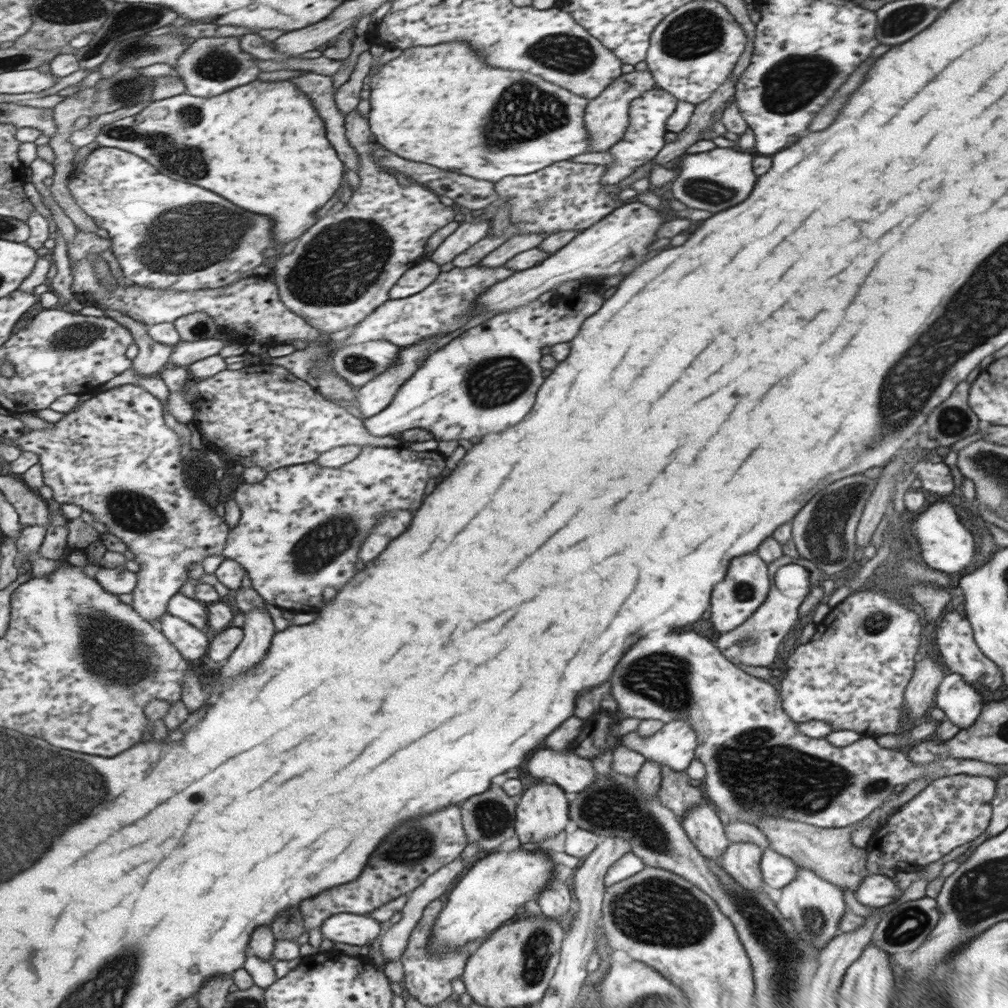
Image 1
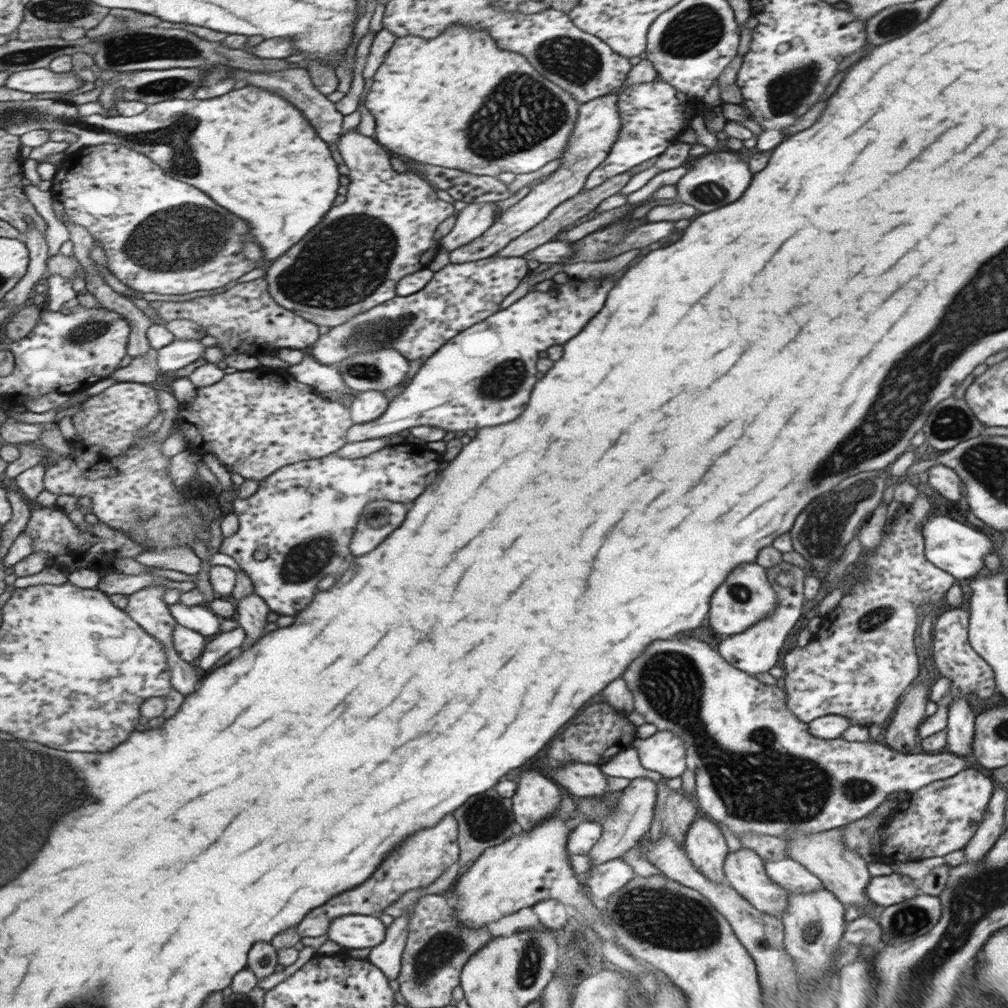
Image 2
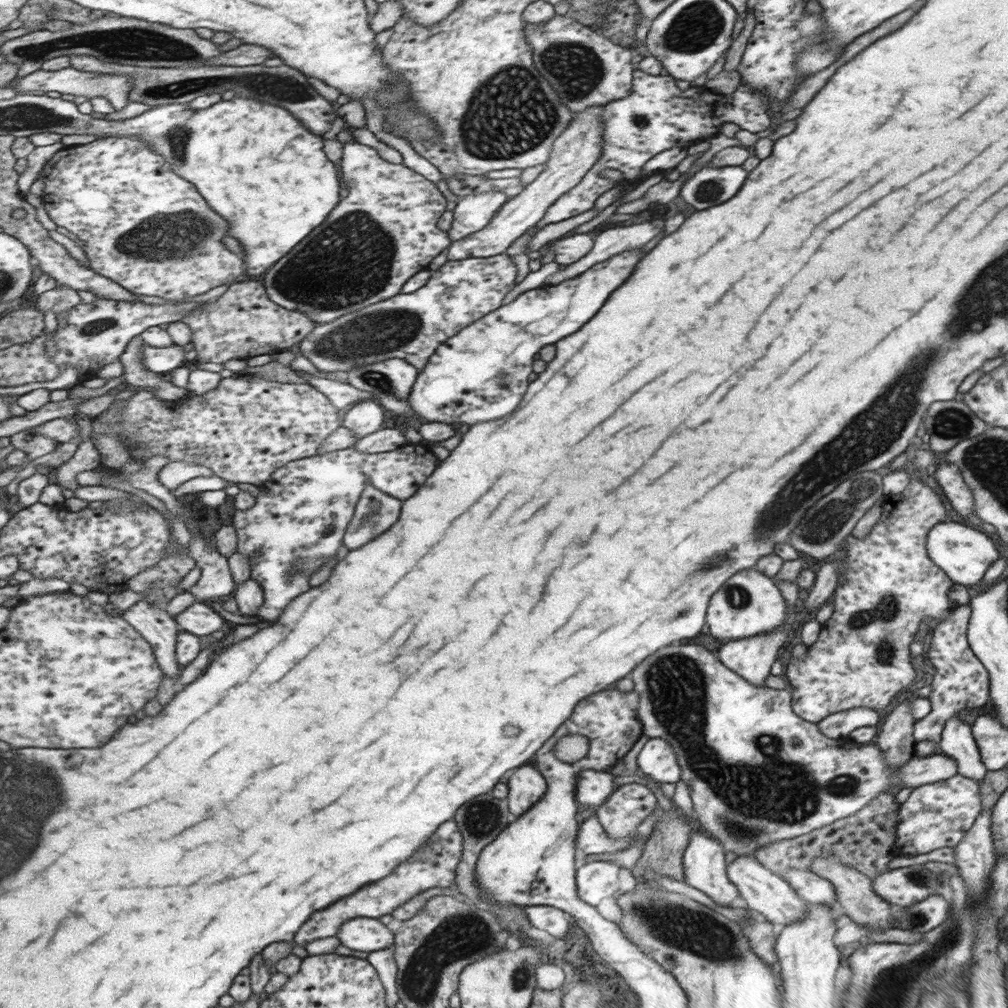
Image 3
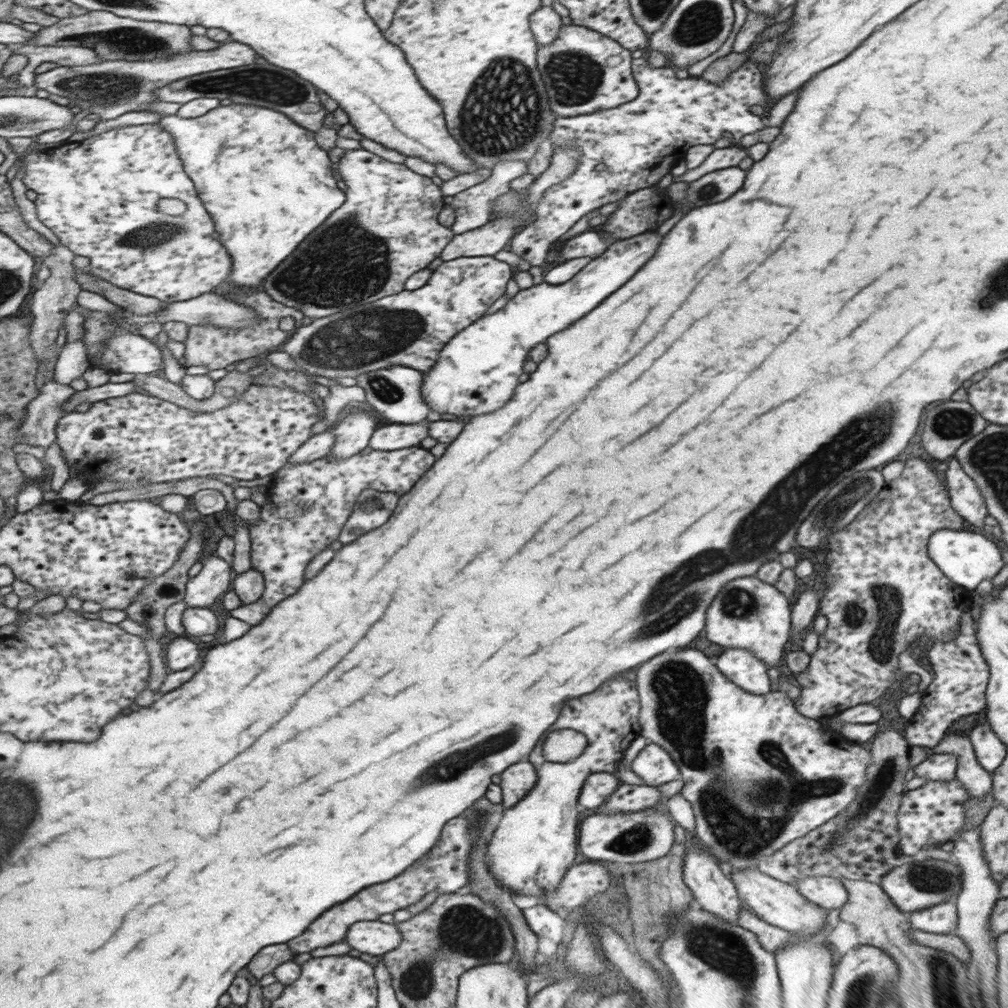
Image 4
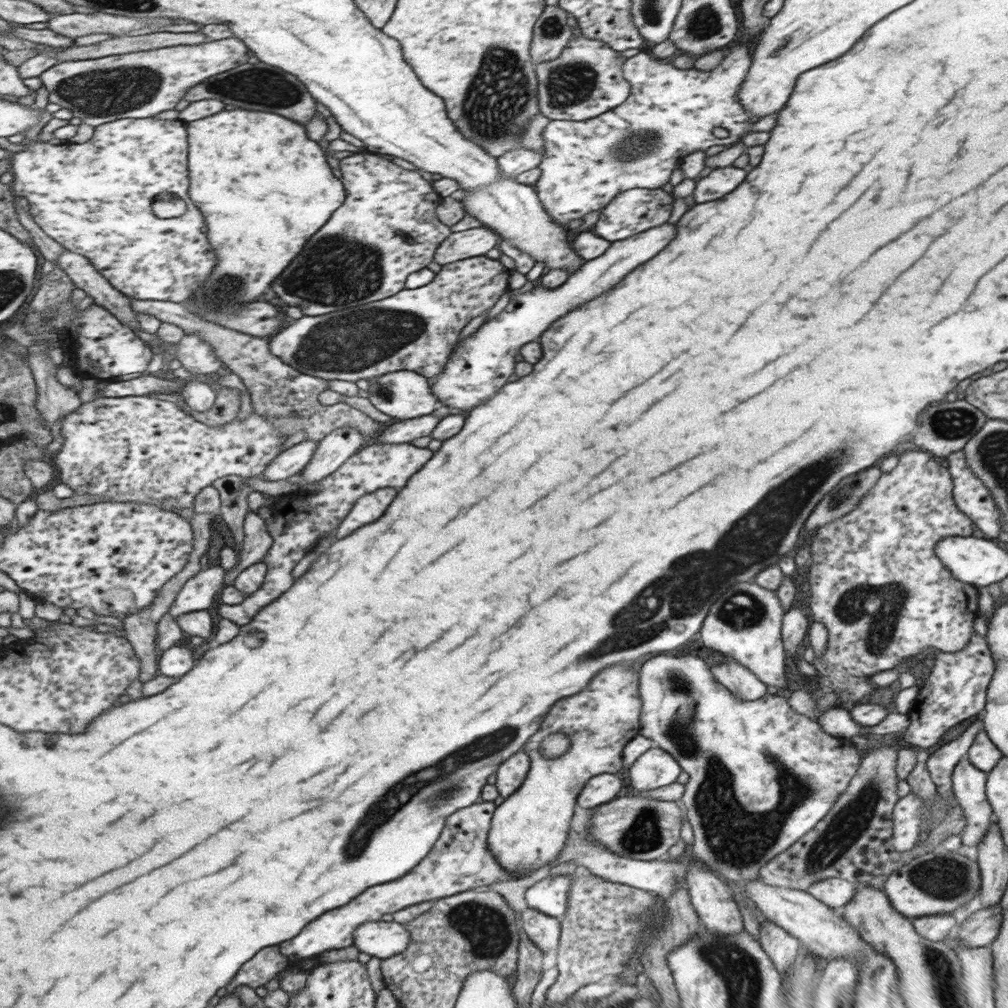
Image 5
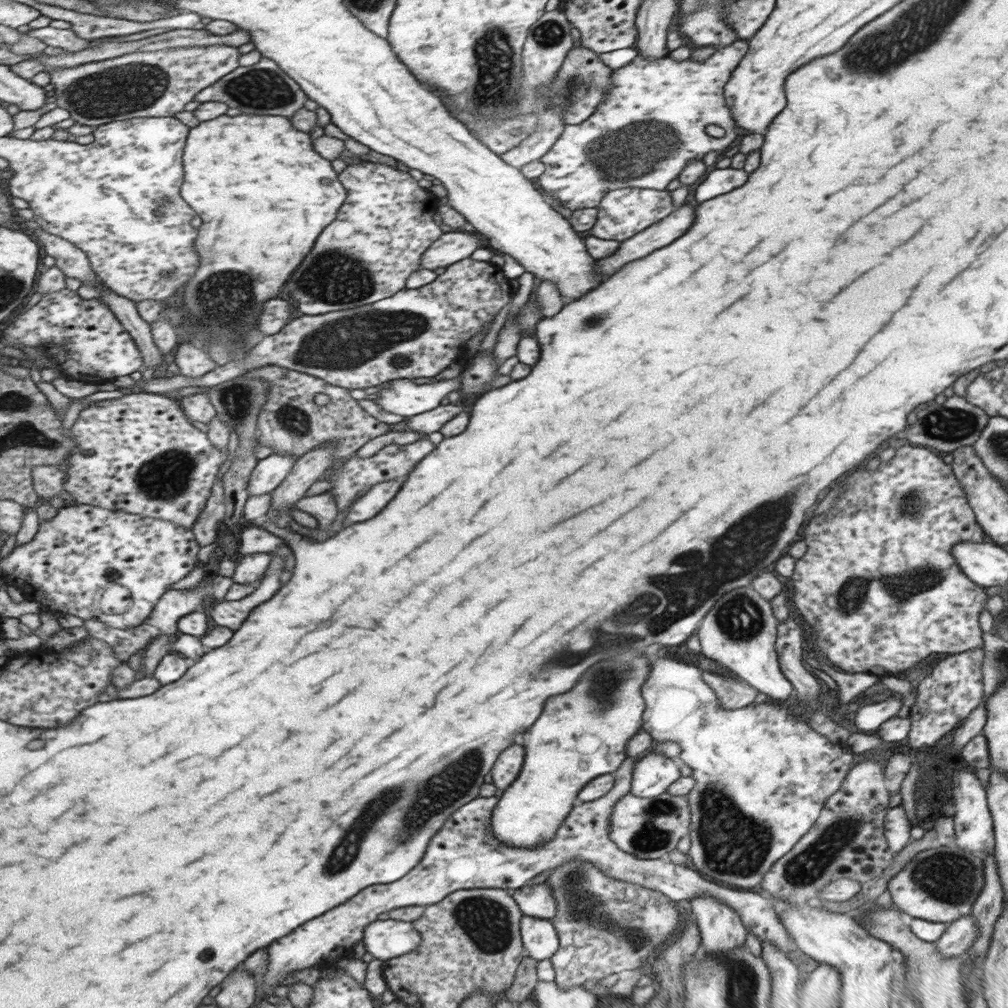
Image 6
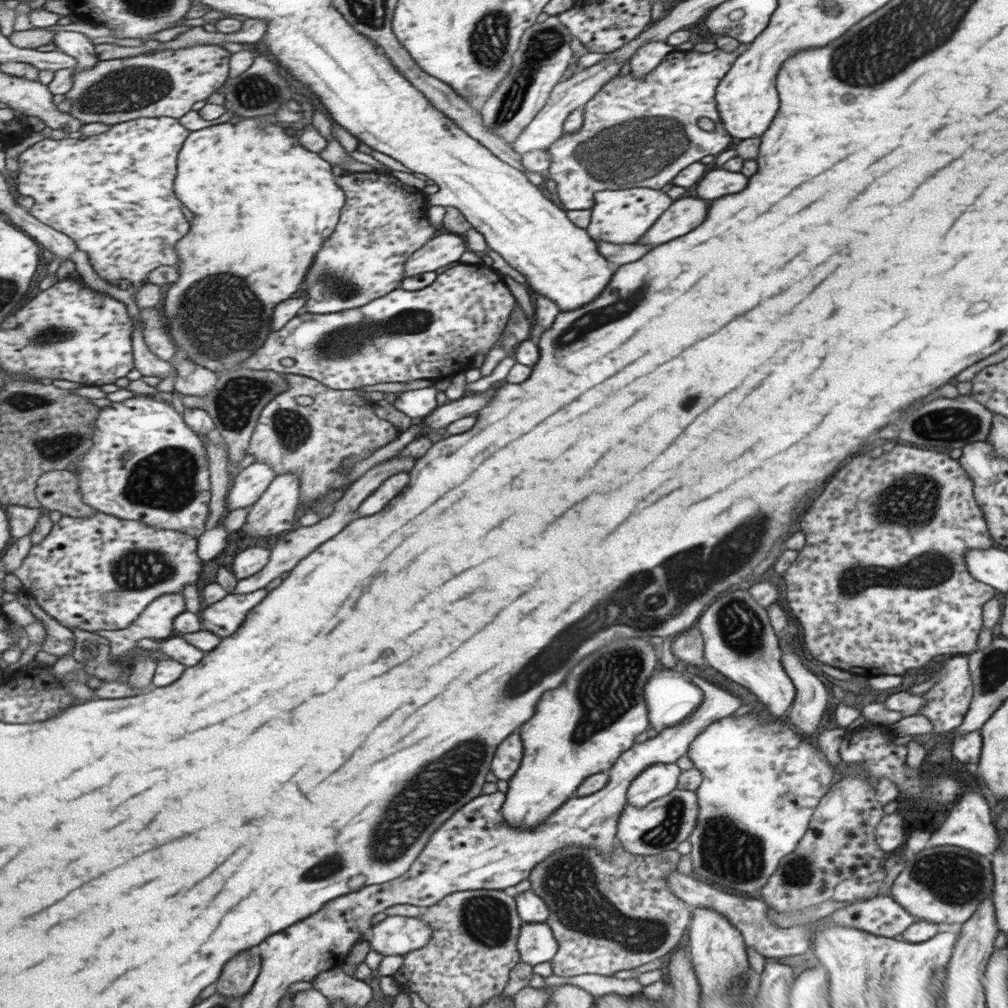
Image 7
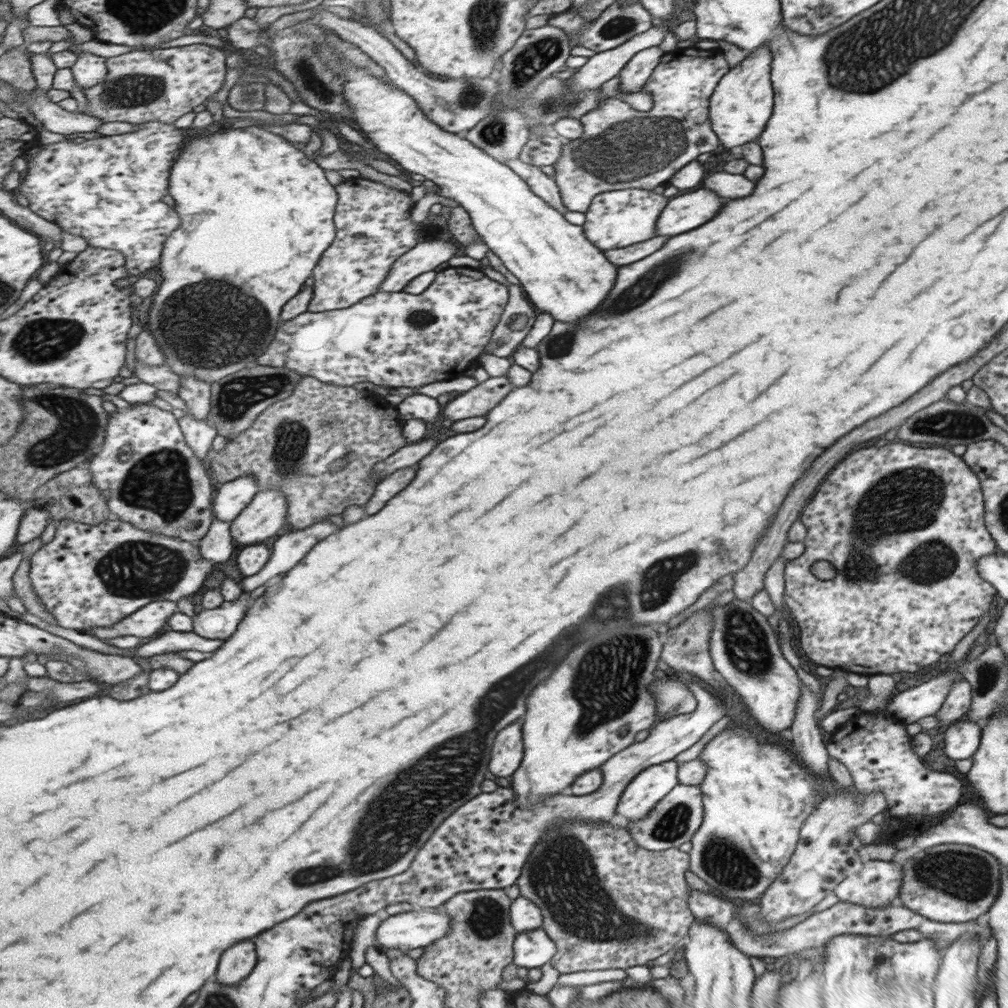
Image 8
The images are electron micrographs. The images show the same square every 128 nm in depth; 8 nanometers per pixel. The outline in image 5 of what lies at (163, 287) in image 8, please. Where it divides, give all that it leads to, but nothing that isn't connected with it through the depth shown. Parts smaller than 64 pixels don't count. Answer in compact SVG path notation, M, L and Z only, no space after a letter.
M222 110L213 116L202 118L193 122L186 123L188 131L188 169L191 170L190 178L193 178L193 202L205 210L205 218L209 218L209 240L213 242L213 248L217 251L218 257L221 258L217 265L217 272L208 278L208 281L202 286L205 297L209 298L216 306L215 309L227 309L228 311L237 310L245 303L252 303L259 300L269 288L273 281L280 277L289 264L301 254L309 238L327 224L331 214L341 208L345 198L349 198L349 190L345 190L342 179L337 178L327 162L327 155L323 148L317 144L317 141L309 138L306 126L285 118L274 112L255 112L255 110Z

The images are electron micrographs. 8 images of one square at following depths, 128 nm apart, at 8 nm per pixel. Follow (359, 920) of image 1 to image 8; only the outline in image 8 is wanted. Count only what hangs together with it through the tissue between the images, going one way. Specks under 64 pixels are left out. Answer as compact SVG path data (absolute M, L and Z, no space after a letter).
M409 911L385 918L375 929L374 941L380 949L403 952L427 947L447 932L450 918L444 911Z

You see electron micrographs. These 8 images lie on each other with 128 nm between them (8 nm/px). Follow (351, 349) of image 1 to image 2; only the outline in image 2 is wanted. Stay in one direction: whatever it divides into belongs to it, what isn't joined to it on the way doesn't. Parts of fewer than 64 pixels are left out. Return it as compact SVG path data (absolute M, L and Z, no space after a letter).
M393 348L353 354L337 365L346 386L357 392L387 390L403 382L408 361Z

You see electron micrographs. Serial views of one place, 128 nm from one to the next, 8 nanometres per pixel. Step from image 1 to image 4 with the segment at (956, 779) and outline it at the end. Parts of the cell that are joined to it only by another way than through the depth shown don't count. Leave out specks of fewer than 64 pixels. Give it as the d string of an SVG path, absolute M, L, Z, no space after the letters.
M953 778L951 781L925 781L924 785L905 791L899 813L901 854L915 859L913 852L921 848L947 842L963 826L963 803L970 798L964 786Z

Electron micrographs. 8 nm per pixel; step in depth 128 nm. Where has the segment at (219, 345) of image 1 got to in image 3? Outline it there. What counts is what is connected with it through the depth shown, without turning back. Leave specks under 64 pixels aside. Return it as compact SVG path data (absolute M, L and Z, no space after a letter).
M144 344L143 346L143 366L147 370L155 373L165 373L175 371L187 365L187 352L183 346L174 345L169 348L156 348Z

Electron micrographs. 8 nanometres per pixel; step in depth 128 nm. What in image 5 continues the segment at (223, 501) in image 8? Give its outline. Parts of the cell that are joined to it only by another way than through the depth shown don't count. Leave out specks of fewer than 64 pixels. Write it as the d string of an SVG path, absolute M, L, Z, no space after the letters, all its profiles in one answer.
M304 440L289 447L280 456L274 458L274 461L267 467L267 471L263 473L261 478L268 482L288 481L291 476L303 472L312 461L319 445L320 441Z

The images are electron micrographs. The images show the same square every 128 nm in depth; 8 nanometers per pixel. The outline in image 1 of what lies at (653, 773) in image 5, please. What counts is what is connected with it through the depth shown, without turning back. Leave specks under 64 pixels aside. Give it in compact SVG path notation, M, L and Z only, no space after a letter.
M679 719L663 724L655 734L641 737L632 731L621 736L622 746L641 753L645 761L684 771L694 760L698 738L689 721Z

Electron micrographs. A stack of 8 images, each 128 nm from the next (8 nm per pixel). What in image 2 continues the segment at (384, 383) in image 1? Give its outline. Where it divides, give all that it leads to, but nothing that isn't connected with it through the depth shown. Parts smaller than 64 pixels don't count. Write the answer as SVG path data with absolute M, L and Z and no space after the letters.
M380 390L359 392L348 408L351 412L352 424L375 421L385 412L388 402Z

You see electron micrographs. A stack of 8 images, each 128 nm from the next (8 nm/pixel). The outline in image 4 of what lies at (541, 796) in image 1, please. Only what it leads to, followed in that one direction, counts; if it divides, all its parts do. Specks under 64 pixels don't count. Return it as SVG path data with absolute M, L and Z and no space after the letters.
M529 761L516 762L501 773L497 782L502 792L500 804L504 809L511 809L528 794L537 782L537 775Z

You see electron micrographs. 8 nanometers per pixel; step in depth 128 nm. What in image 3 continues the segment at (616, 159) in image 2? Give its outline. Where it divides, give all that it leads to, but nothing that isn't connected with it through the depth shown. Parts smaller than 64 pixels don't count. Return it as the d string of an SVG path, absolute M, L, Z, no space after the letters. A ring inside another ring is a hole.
M636 67L632 73L632 92L625 98L605 103L603 108L604 112L600 114L604 118L601 157L577 185L546 210L542 220L533 226L538 230L545 224L592 209L595 199L614 186L626 186L631 184L628 180L639 180L641 166L667 148L685 149L695 142L707 140L719 133L722 124L733 123L751 133L761 132L769 126L769 116L765 114L766 98L742 82L729 96L710 92L702 85L691 85L679 91L672 76L664 73L653 76L636 70ZM606 168L621 172L622 180L612 182L609 178L601 178L599 173Z

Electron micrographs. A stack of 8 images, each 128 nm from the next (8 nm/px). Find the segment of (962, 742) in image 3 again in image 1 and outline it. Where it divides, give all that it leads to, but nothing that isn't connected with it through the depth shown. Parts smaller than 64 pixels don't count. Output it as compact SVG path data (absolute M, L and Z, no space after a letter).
M957 673L945 675L936 690L936 707L959 729L970 727L981 710L979 694Z

